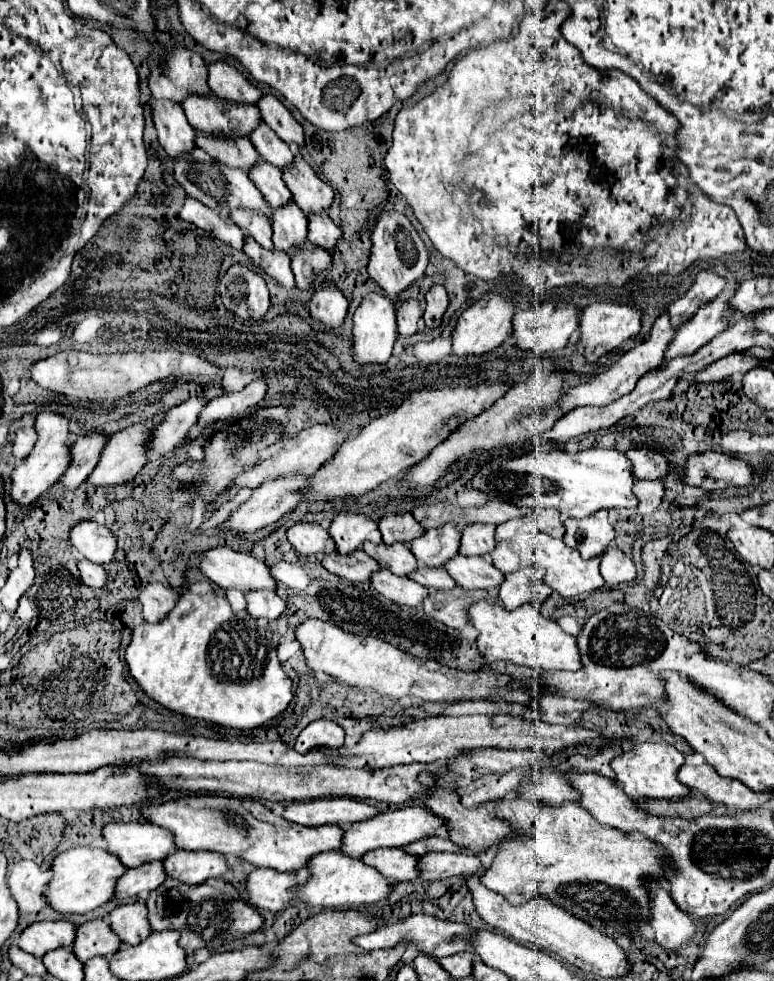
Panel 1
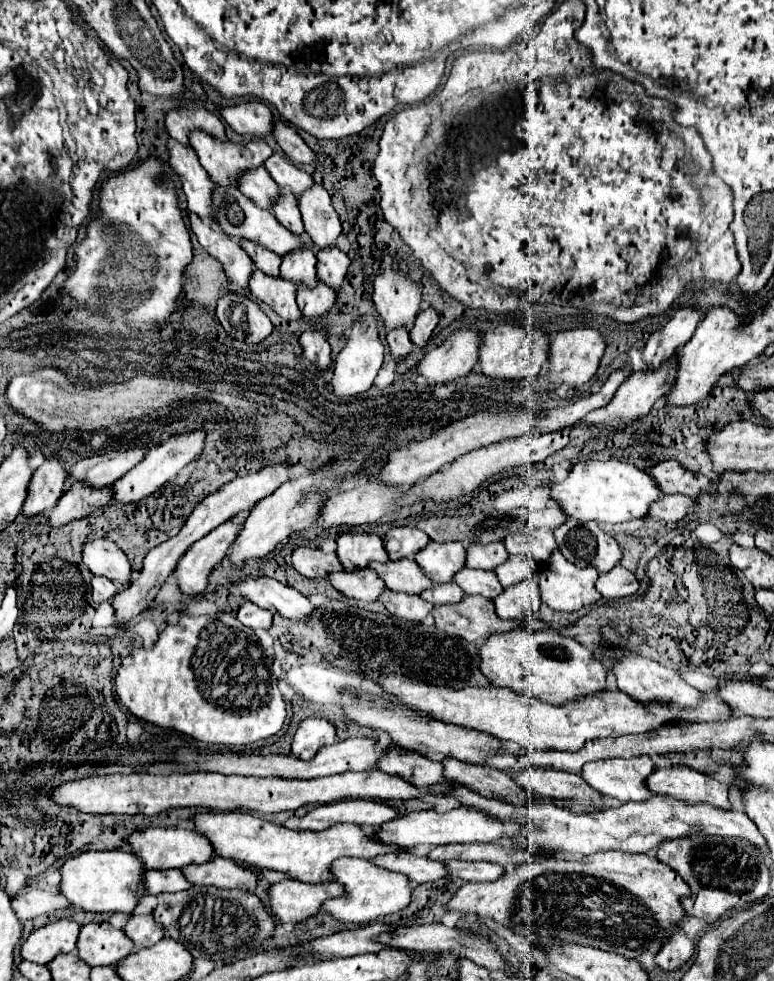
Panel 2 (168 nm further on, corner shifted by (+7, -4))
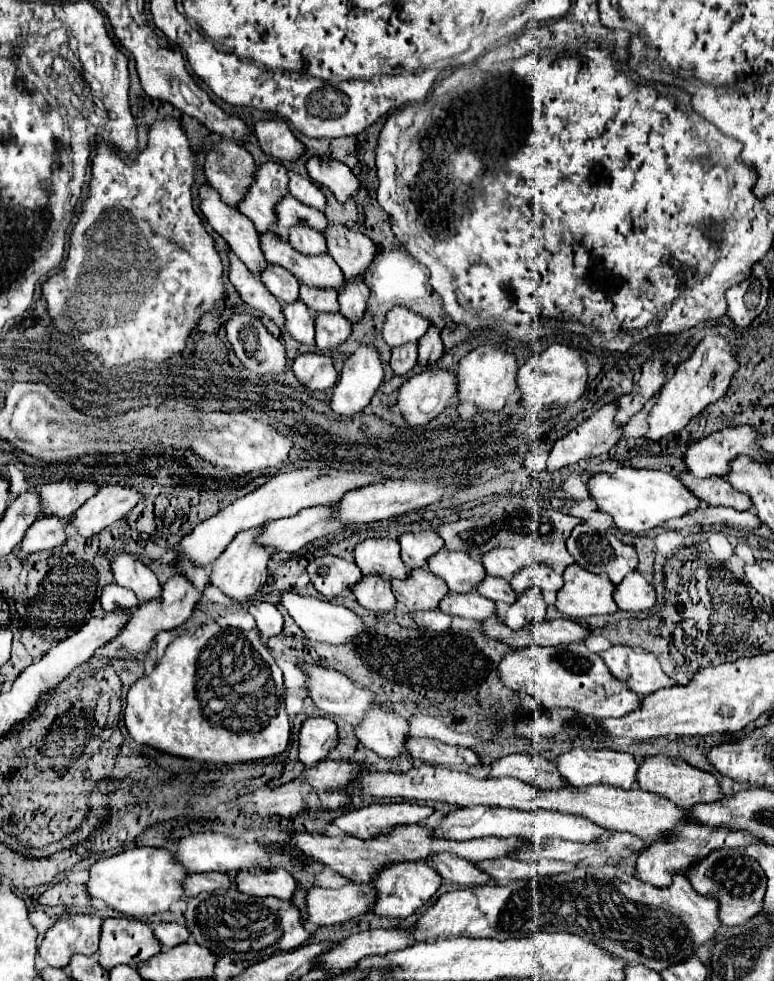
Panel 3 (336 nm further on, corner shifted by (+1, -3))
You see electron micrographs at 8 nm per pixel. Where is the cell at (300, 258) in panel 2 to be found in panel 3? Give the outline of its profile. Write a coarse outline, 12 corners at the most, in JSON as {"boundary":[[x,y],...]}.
{"boundary":[[301,288],[299,300],[311,310],[339,312],[337,294]]}

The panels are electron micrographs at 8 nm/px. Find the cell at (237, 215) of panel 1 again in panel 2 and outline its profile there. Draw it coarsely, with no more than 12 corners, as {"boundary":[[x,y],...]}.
{"boundary":[[255,241],[239,243],[253,259],[255,269],[279,275],[279,255]]}

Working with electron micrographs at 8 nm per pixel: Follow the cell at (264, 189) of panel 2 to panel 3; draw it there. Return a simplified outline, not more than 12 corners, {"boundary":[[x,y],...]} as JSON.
{"boundary":[[287,194],[277,206],[277,228],[301,226],[325,232],[325,214]]}

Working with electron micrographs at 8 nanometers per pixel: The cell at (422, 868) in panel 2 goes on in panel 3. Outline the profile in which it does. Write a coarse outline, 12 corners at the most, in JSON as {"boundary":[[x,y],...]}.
{"boundary":[[455,854],[427,862],[451,882],[489,884],[491,876]]}

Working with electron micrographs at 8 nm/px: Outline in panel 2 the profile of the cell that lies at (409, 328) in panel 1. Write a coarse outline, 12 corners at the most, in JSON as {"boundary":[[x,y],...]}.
{"boundary":[[399,327],[387,333],[389,349],[395,357],[411,353],[409,329]]}

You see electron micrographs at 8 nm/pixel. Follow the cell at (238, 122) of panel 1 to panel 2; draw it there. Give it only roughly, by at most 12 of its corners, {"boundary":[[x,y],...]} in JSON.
{"boundary":[[189,131],[203,169],[219,185],[265,163],[273,149],[259,137],[221,141]]}

